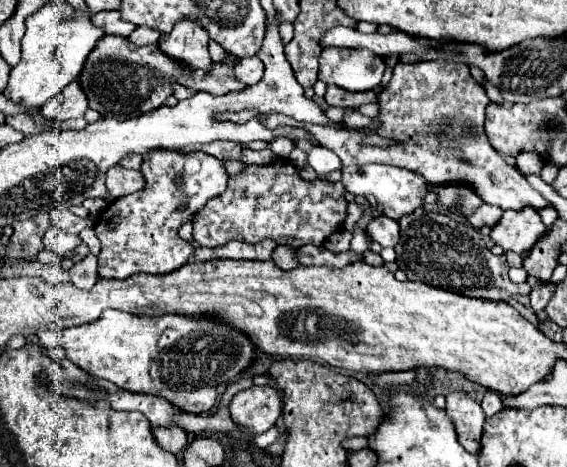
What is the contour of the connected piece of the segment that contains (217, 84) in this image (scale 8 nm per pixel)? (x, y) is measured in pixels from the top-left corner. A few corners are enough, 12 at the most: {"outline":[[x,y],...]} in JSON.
{"outline":[[104,35],[80,73],[102,117],[132,119],[162,107],[172,79],[224,95],[236,57],[204,71],[158,47]]}

